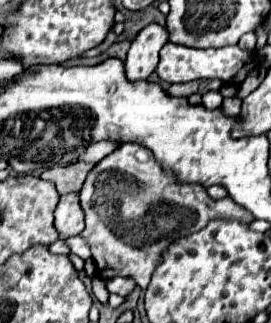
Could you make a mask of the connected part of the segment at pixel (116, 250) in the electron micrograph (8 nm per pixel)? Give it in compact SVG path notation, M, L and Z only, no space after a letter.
M120 144L120 148L104 160L100 160L88 176L90 178L86 178L86 184L80 192L80 206L84 210L86 220L86 228L80 236L90 244L92 258L96 264L96 276L102 280L124 276L132 278L136 286L144 290L152 278L158 258L172 240L202 230L214 218L236 218L246 224L254 220L254 216L246 208L238 206L230 196L222 200L212 200L204 186L178 182L178 176L170 174L168 170L164 172L150 154L150 150L146 150L140 144Z

